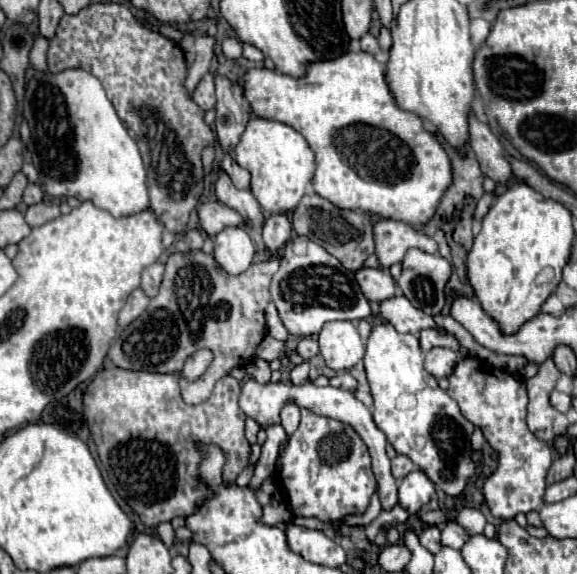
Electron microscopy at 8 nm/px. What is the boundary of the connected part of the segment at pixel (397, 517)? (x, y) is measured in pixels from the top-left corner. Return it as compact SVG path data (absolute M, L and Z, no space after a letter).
M399 504L395 505L390 511L382 510L380 515L367 527L369 540L372 542L375 539L375 535L379 533L379 529L403 523L405 519L407 519L407 513L405 513L405 510Z

